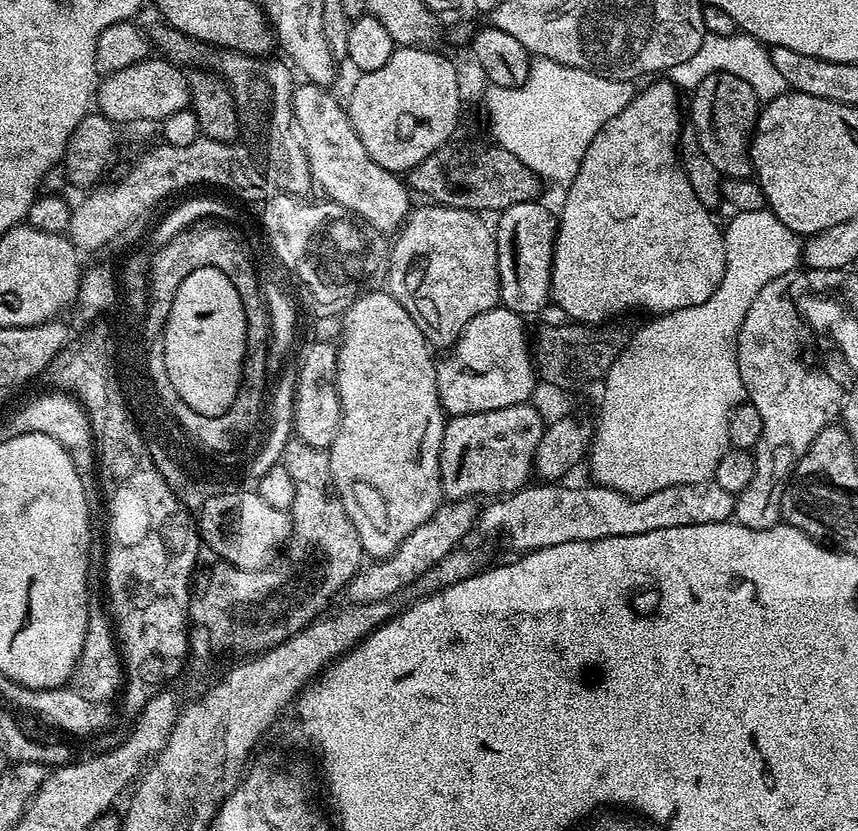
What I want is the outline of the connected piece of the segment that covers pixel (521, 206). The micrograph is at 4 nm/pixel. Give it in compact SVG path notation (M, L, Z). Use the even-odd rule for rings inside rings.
M536 200L518 202L518 206L510 206L506 211L499 213L497 224L494 224L496 238L496 253L498 254L498 278L500 279L500 304L516 312L519 316L531 318L535 312L549 303L552 295L552 259L556 253L558 241L558 220L546 205Z

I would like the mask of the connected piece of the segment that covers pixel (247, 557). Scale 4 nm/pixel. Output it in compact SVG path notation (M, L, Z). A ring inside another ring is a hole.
M255 490L234 491L222 491L198 508L198 531L201 541L207 547L209 544L225 564L244 568L246 571L269 567L274 560L272 555L279 548L280 552L292 535L289 513L262 502L262 498Z

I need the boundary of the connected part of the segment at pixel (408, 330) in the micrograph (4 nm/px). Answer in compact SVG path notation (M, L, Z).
M387 290L365 291L350 307L345 309L342 313L343 320L344 325L340 328L340 344L338 343L336 348L336 393L340 399L340 425L334 442L326 449L332 475L331 483L335 494L339 496L342 506L345 507L348 519L353 523L354 530L357 531L363 555L368 558L383 558L394 554L402 546L405 538L414 530L418 530L418 526L422 526L422 522L430 519L442 506L445 495L440 481L440 447L442 446L446 413L440 404L438 382L436 381L437 361L432 360L433 349L425 340L422 330L418 330L414 318L410 318L410 314L406 314L406 310L392 297L391 292Z

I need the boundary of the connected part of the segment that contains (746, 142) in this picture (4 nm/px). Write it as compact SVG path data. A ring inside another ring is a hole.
M714 72L701 79L695 92L692 124L696 127L696 140L700 143L697 144L698 151L710 160L721 177L749 179L753 175L750 141L762 107L762 101L754 94L754 86L733 72Z

